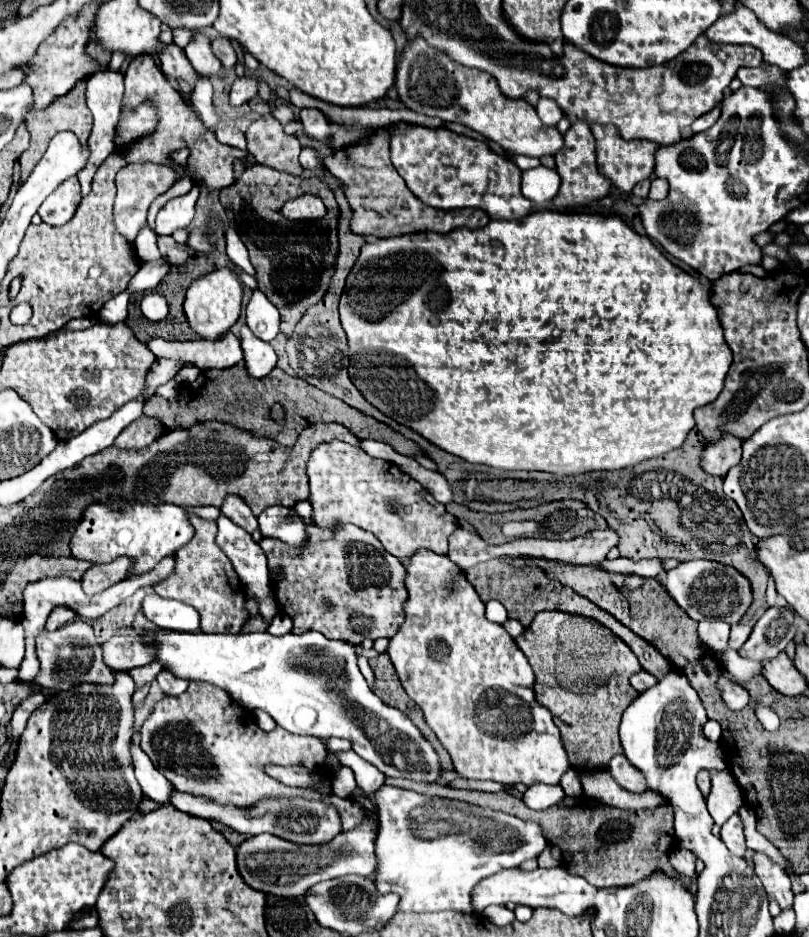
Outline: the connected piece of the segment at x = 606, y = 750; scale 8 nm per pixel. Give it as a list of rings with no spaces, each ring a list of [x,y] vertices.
[[[538,612],[536,620],[516,638],[516,644],[526,652],[534,668],[538,702],[552,712],[572,768],[576,772],[604,770],[616,754],[622,754],[618,740],[620,716],[626,704],[638,698],[630,676],[640,672],[642,666],[614,632],[598,624],[598,644],[602,644],[602,652],[606,652],[606,680],[602,680],[602,672],[594,672],[594,664],[590,664],[590,656],[586,656],[586,636],[566,636],[566,648],[558,648],[558,632],[562,632],[566,620],[570,620],[566,612]]]

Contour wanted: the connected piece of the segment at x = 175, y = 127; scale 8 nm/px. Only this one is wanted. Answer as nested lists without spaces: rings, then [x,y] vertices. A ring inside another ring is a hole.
[[[142,54],[142,56],[136,56],[128,68],[126,68],[126,92],[124,92],[124,102],[122,102],[122,112],[130,112],[134,108],[138,108],[140,104],[144,104],[146,100],[150,100],[150,104],[154,106],[156,110],[156,116],[158,116],[158,124],[156,124],[156,130],[150,134],[150,136],[142,136],[140,140],[134,140],[128,148],[122,148],[120,154],[124,156],[124,160],[130,164],[130,162],[154,162],[154,164],[166,164],[166,166],[172,166],[178,174],[178,178],[184,176],[184,172],[188,170],[190,178],[194,182],[198,182],[200,186],[206,186],[208,190],[222,190],[230,184],[234,184],[234,172],[232,172],[232,162],[236,158],[240,158],[244,164],[246,164],[246,152],[234,148],[234,146],[228,146],[228,144],[222,144],[216,140],[214,132],[208,132],[202,124],[202,120],[198,118],[196,110],[190,108],[190,104],[186,104],[186,100],[182,100],[182,94],[178,94],[178,90],[168,82],[164,80],[156,60],[150,56],[150,54]],[[182,148],[188,148],[190,150],[190,156],[188,156],[188,162],[186,166],[174,162],[170,158],[170,154],[182,150]]]

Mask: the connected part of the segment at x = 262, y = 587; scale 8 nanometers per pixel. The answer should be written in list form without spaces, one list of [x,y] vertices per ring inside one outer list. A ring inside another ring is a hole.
[[[220,516],[218,520],[218,534],[216,534],[216,544],[222,548],[222,552],[228,556],[228,560],[232,562],[236,574],[240,576],[240,582],[244,586],[244,590],[252,596],[258,598],[258,604],[260,604],[260,616],[266,618],[268,622],[272,622],[274,618],[274,604],[270,604],[270,576],[268,576],[268,564],[266,564],[266,556],[262,552],[262,548],[252,540],[252,536],[236,526],[234,522],[230,522],[226,516]]]

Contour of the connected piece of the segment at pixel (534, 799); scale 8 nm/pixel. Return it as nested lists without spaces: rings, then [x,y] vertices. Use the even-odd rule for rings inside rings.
[[[534,784],[524,792],[524,802],[532,810],[546,810],[554,804],[558,804],[564,798],[562,786],[546,786],[546,784]]]

